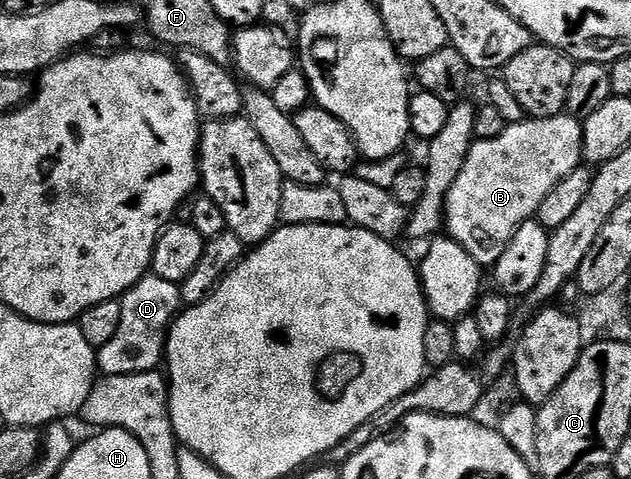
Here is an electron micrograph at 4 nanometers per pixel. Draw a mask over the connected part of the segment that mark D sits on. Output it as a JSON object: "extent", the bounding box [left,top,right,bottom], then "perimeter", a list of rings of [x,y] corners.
{"extent":[97,273,183,375],"perimeter":[[[151,273],[146,274],[121,296],[120,304],[122,318],[117,336],[97,352],[99,370],[104,375],[157,370],[167,350],[168,330],[183,306],[179,284],[165,281]]]}

